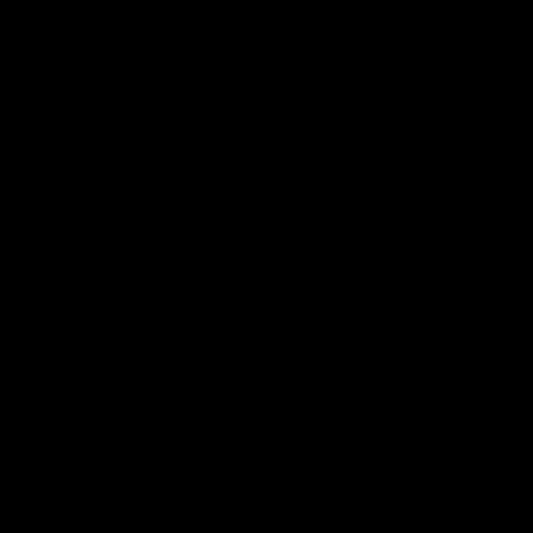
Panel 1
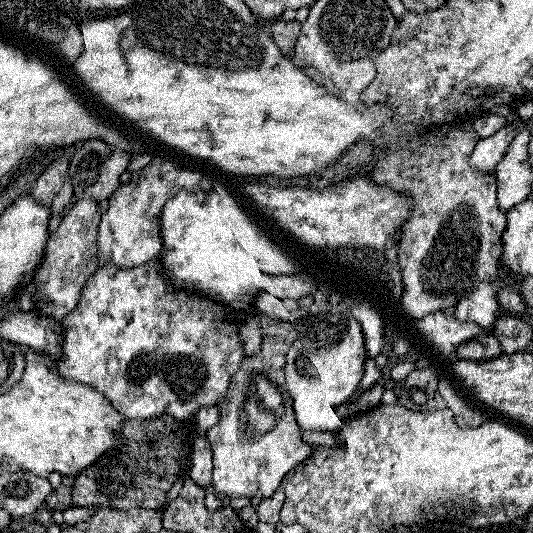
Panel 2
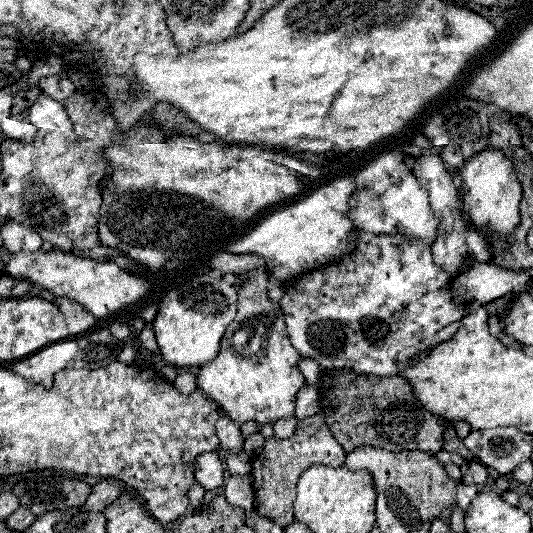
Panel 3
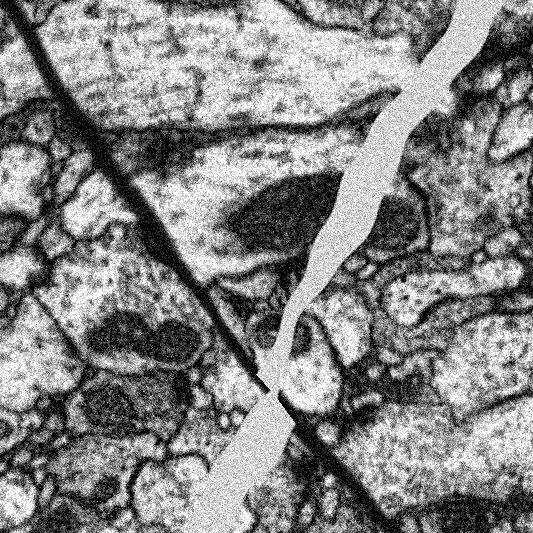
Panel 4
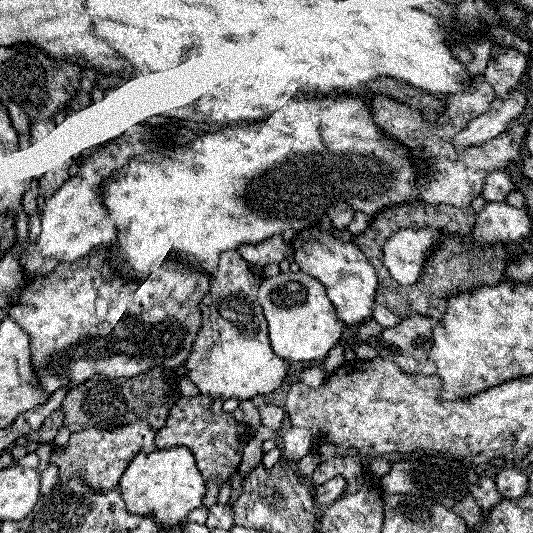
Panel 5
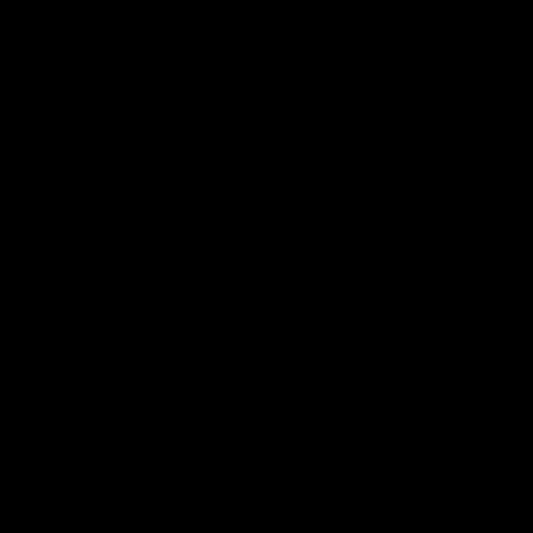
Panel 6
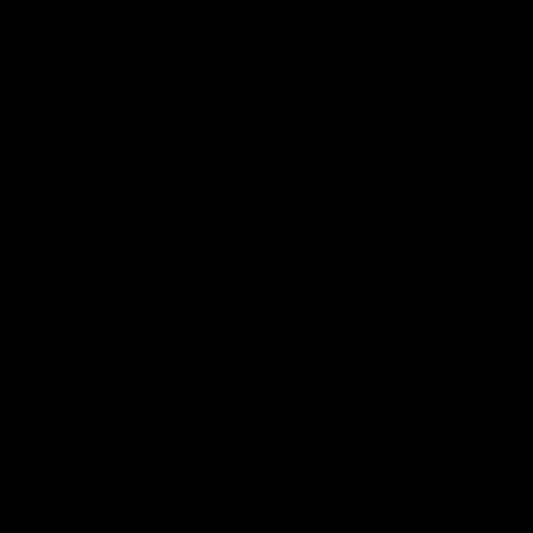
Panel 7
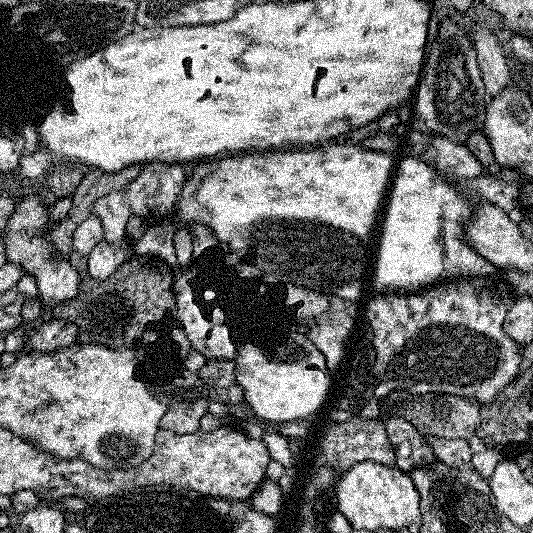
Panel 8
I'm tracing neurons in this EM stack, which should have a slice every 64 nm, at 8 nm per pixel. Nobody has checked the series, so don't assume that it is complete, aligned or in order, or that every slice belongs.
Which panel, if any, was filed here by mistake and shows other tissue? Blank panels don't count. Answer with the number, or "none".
none

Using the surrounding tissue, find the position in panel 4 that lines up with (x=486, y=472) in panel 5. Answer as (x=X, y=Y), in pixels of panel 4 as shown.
(x=505, y=508)

